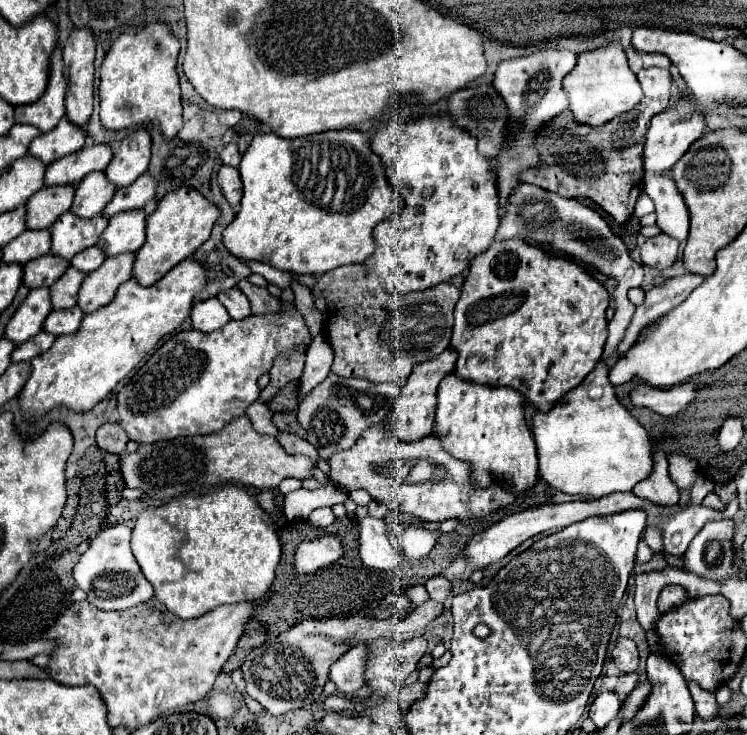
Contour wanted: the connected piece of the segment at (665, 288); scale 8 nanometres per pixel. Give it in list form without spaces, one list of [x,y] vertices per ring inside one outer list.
[[[688,272],[684,276],[676,276],[666,280],[662,286],[652,288],[646,292],[646,298],[642,302],[642,306],[636,308],[630,326],[626,328],[624,338],[620,340],[620,344],[616,346],[618,354],[624,354],[638,338],[640,330],[644,326],[648,326],[650,322],[654,322],[658,316],[670,312],[674,306],[678,306],[680,302],[684,302],[688,298],[688,294],[698,288],[704,282],[704,276]]]

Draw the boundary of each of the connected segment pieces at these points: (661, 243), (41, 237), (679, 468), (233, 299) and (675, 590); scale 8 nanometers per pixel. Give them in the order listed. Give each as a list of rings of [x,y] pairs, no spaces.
[[[660,234],[654,238],[648,238],[642,246],[640,246],[640,256],[642,262],[646,266],[664,270],[670,268],[676,260],[678,260],[678,240],[668,236],[668,234]]]
[[[26,230],[16,240],[12,240],[8,248],[2,248],[2,260],[6,264],[26,264],[38,256],[44,256],[50,246],[52,236],[48,236],[48,230]]]
[[[668,456],[668,472],[680,490],[690,490],[700,475],[698,464],[686,456]]]
[[[238,288],[232,290],[224,290],[218,294],[218,300],[226,306],[228,314],[234,320],[244,320],[246,316],[250,316],[250,300],[244,296],[244,292],[240,292]]]
[[[666,586],[662,592],[660,592],[660,598],[658,598],[658,608],[662,612],[668,612],[672,610],[674,606],[682,604],[684,602],[684,596],[688,596],[688,590],[682,588],[682,586]]]

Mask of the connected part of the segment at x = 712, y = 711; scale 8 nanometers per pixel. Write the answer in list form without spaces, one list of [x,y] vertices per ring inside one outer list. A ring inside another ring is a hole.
[[[688,682],[688,688],[690,688],[690,694],[696,702],[696,714],[700,718],[714,718],[714,716],[720,716],[720,708],[718,708],[718,702],[714,698],[712,692],[706,692],[702,690],[696,682]]]

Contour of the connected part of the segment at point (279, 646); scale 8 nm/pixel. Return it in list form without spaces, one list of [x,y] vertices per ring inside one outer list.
[[[428,600],[420,606],[414,606],[404,618],[376,620],[366,616],[348,616],[344,620],[304,620],[296,624],[292,630],[268,638],[262,646],[254,648],[246,656],[246,662],[242,664],[242,672],[246,678],[246,694],[258,700],[272,716],[282,716],[294,708],[304,708],[322,698],[330,666],[352,646],[360,646],[368,640],[422,632],[424,626],[440,614],[442,604],[436,600]]]

